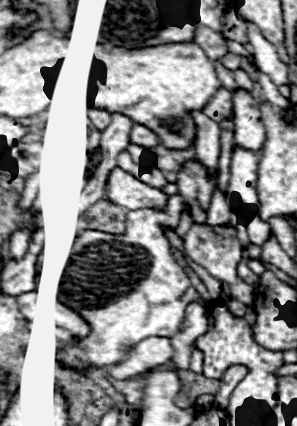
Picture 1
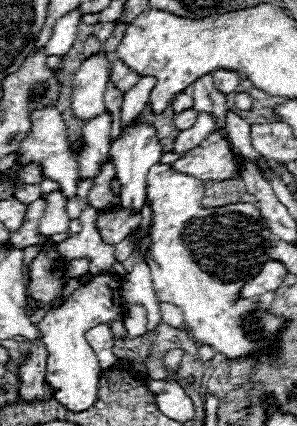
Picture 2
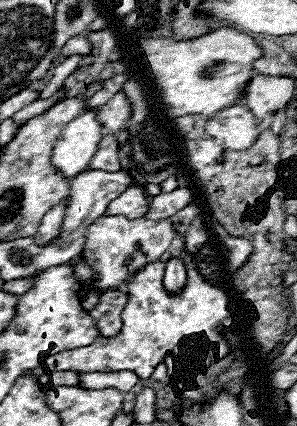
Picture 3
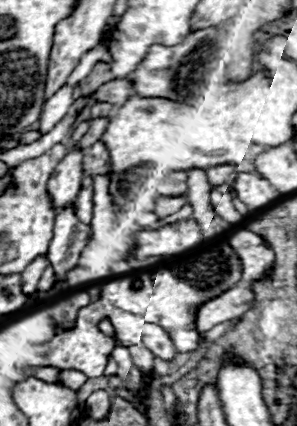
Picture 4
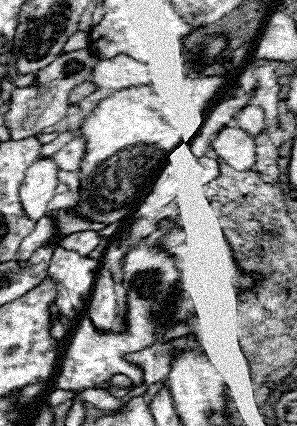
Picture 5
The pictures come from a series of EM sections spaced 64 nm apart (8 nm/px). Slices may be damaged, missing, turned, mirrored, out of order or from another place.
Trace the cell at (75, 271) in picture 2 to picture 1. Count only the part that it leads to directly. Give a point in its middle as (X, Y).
(215, 247)

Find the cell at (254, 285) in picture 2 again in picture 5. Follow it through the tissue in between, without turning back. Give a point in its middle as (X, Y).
(156, 362)

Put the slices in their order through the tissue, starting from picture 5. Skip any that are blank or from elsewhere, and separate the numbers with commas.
5, 3, 4, 1, 2

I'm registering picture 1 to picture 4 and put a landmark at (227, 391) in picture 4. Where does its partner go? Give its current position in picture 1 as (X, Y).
(68, 394)

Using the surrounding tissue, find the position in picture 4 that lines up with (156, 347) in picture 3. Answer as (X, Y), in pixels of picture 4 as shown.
(113, 347)

